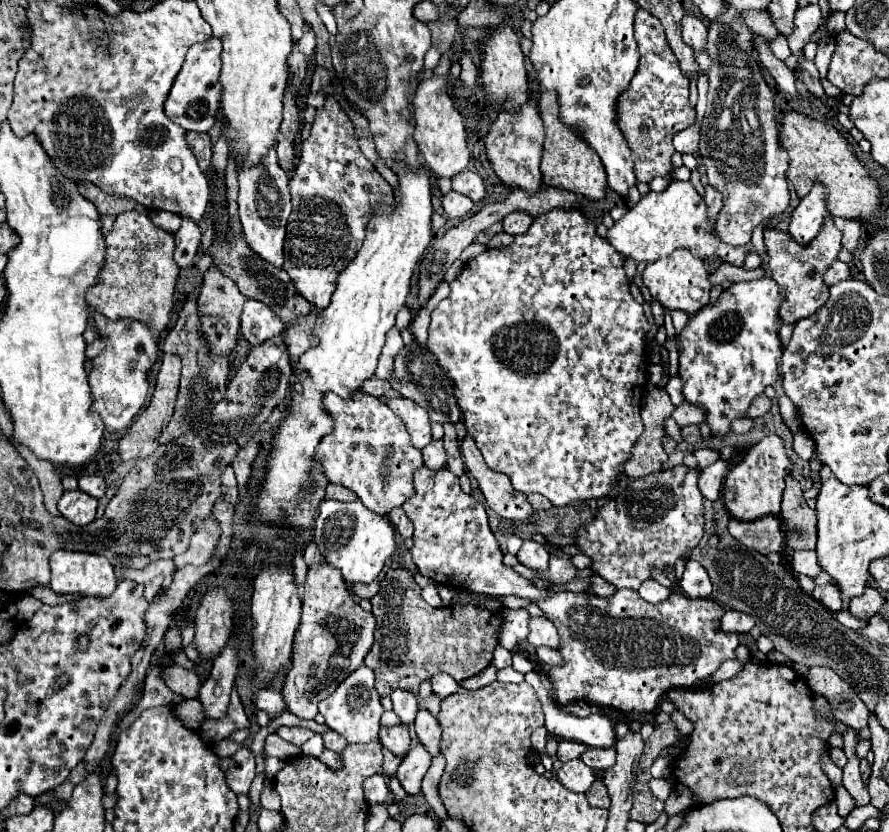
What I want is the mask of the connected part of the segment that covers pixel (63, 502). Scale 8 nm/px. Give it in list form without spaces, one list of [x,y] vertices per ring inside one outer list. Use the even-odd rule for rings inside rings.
[[[66,490],[58,500],[58,510],[76,526],[86,526],[96,516],[98,500],[82,490]]]

